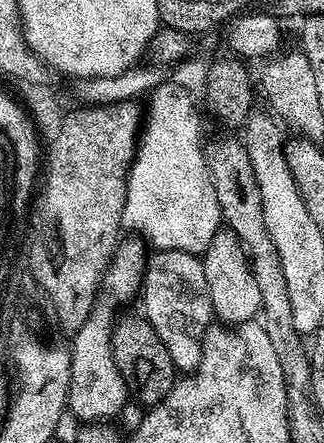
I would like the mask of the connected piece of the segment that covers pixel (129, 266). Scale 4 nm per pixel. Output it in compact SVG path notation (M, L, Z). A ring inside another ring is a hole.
M125 237L117 245L112 254L112 263L104 271L102 289L96 295L96 302L92 305L90 316L86 316L86 324L82 324L82 328L71 335L72 355L67 409L81 424L112 420L112 417L123 408L124 401L130 398L129 387L124 382L118 364L115 363L112 351L112 327L116 324L118 311L124 308L119 306L126 305L135 294L137 297L141 293L144 285L144 269L148 267L149 257L143 238Z

